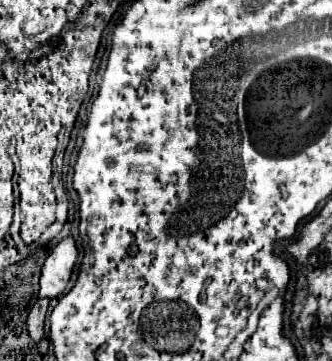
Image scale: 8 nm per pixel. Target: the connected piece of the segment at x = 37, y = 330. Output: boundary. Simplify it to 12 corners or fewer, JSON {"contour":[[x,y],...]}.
{"contour":[[39,298],[29,316],[29,336],[43,338],[49,298]]}

